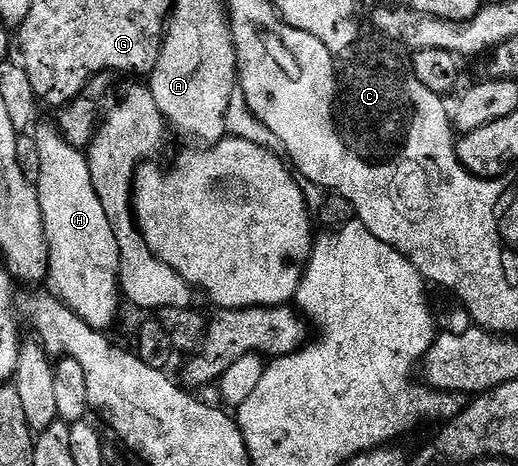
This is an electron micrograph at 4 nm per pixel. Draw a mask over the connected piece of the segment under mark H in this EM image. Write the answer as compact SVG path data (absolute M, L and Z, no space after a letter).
M36 124L33 136L37 152L41 155L41 175L33 184L39 190L41 219L49 247L47 277L55 284L54 292L59 300L64 301L82 321L89 323L89 327L100 331L110 330L110 325L119 313L119 301L121 302L117 235L113 235L113 223L109 223L109 215L105 215L105 207L101 207L101 199L97 199L93 175L89 175L86 152L70 145L54 124Z

